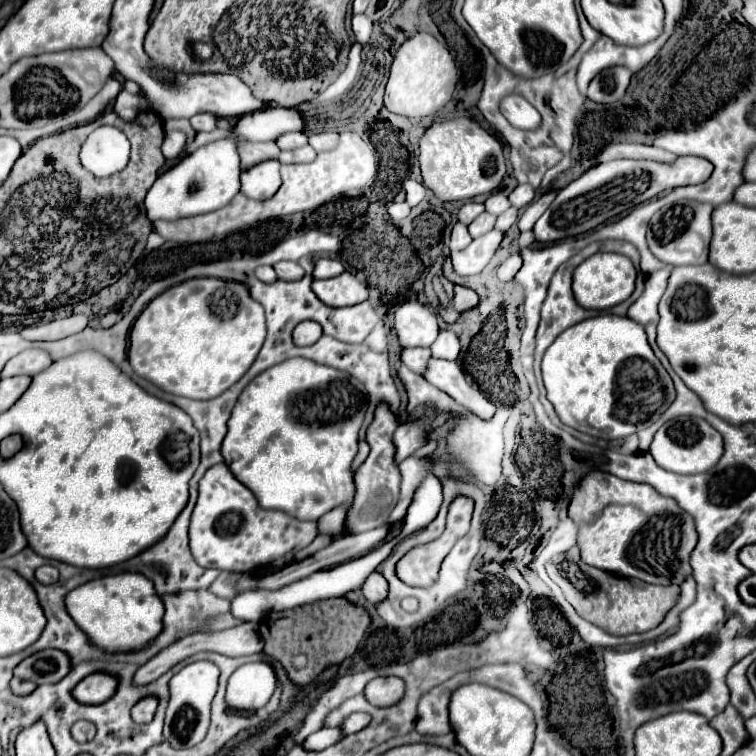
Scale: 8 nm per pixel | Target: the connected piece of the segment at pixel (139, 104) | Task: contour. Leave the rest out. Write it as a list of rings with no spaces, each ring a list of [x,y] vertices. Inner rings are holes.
[[[121,90],[119,96],[117,96],[117,100],[115,100],[115,108],[113,108],[113,110],[119,114],[121,120],[125,120],[125,122],[135,122],[139,110],[141,110],[141,108],[147,108],[147,106],[155,110],[153,102],[151,102],[151,100],[145,100],[145,96],[141,96],[141,94],[131,94],[131,92],[127,92],[127,90]]]

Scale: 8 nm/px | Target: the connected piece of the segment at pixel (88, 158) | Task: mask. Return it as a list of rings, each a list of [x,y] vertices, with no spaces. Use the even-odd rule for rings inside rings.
[[[101,126],[87,136],[81,148],[81,162],[97,178],[105,178],[125,168],[130,150],[131,144],[119,128]]]

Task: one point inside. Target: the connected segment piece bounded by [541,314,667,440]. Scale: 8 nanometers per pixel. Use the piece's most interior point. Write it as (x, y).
(579, 369)

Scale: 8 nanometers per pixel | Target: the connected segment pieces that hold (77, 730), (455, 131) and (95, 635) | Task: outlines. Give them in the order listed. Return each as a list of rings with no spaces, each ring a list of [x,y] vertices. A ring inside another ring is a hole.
[[[79,720],[79,722],[73,724],[71,734],[77,742],[89,742],[89,740],[95,738],[95,724],[89,722],[89,720]]]
[[[471,118],[435,122],[427,128],[421,142],[421,174],[427,188],[443,202],[465,202],[493,192],[505,176],[505,158],[501,142]]]
[[[123,572],[117,576],[105,576],[105,578],[91,580],[83,586],[71,590],[67,594],[65,604],[67,604],[67,612],[77,622],[77,626],[89,636],[89,640],[95,646],[105,648],[109,652],[129,652],[129,650],[145,648],[163,628],[163,624],[161,624],[163,600],[157,596],[153,582],[149,578],[145,578],[143,574],[137,574],[137,572]]]

